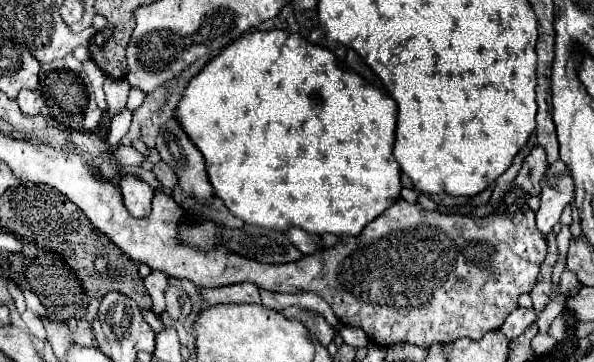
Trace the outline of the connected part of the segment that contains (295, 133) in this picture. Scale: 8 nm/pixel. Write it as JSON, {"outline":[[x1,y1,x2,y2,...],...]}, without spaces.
{"outline":[[253,30,237,38,219,56,207,62,199,74,191,78,175,108,175,118,183,128,183,132,189,136,189,140,203,154,209,180,215,188,215,196,219,196,225,202,225,206,231,210,233,216,241,218,247,224,255,224,255,226,263,226,279,232,287,232,289,228,297,226,319,236,321,234,357,236,369,222,373,222,379,214,383,214,395,202,395,198,399,198,401,172,399,172,399,164,391,154,393,140,395,140,395,124,397,124,395,100,391,96,385,96,381,90,373,88,371,84,367,84,359,74,343,72,335,56,327,48,315,46,305,38,301,38,299,34,287,34,283,30,269,30,269,32]]}

